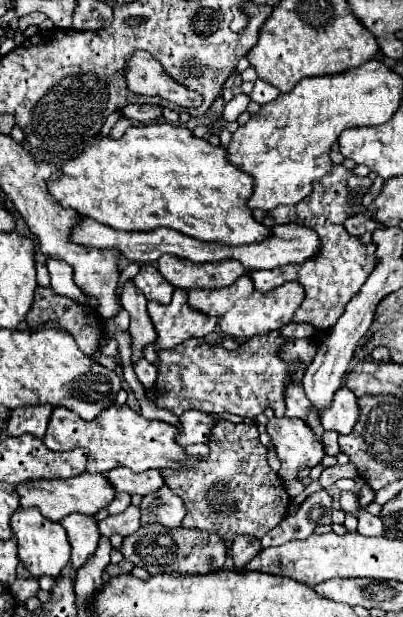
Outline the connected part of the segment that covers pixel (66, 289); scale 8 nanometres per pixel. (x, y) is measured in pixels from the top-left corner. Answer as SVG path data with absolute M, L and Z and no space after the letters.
M48 258L46 268L48 268L48 274L50 274L50 284L58 294L68 296L68 298L72 298L80 304L86 304L86 296L82 294L82 290L72 280L74 270L72 270L70 264L64 264L62 260L56 260L56 258Z

